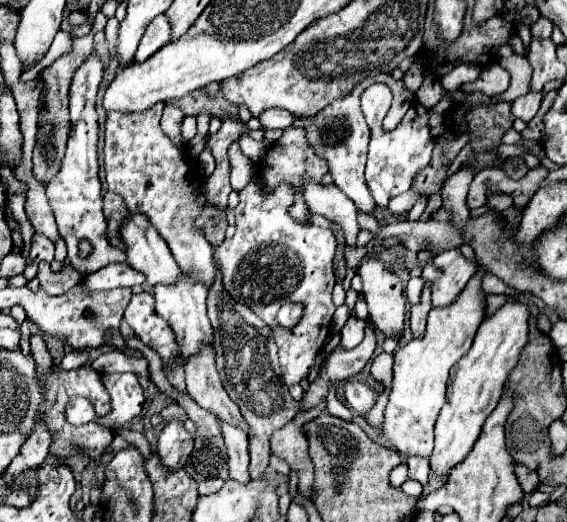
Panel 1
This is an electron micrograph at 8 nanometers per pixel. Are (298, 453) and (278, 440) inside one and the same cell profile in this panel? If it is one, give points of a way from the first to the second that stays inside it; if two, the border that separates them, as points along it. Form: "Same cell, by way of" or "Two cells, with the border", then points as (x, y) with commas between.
Same cell, by way of (293, 444)

